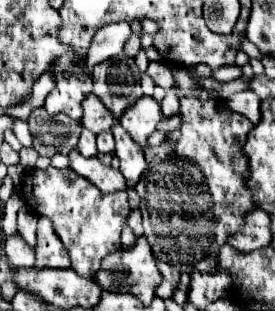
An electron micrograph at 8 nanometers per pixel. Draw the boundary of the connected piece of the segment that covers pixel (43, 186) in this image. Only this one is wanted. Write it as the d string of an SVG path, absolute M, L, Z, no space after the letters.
M49 166L47 170L27 170L21 180L21 196L25 204L31 206L39 216L45 216L53 222L57 236L71 254L71 268L85 278L93 278L99 270L99 262L111 252L119 250L121 230L129 218L127 192L101 194L95 184L79 176L71 168L57 170Z

